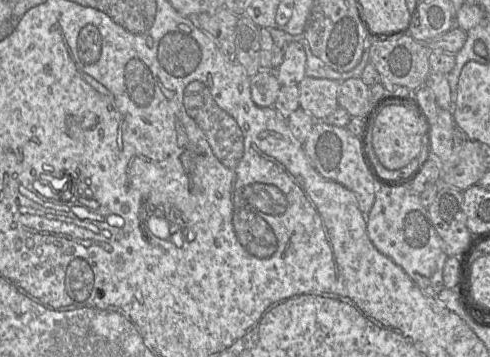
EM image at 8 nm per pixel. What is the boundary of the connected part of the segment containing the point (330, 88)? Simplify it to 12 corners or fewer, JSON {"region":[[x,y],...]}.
{"region":[[305,76],[299,105],[316,121],[338,104],[340,82]]}

